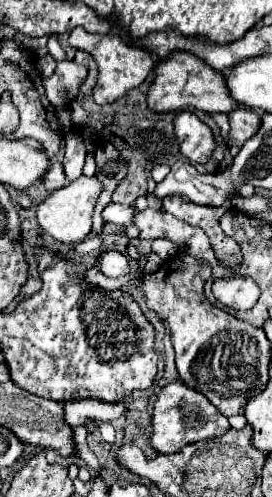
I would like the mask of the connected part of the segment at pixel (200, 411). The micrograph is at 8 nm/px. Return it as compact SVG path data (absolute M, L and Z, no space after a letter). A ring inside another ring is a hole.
M172 382L172 384L166 384L158 394L150 428L152 428L150 444L154 446L154 450L162 454L174 454L174 452L180 452L186 444L192 444L210 436L226 434L230 430L230 424L228 424L228 418L220 414L218 408L204 394L196 392L194 388L188 388L184 382Z

